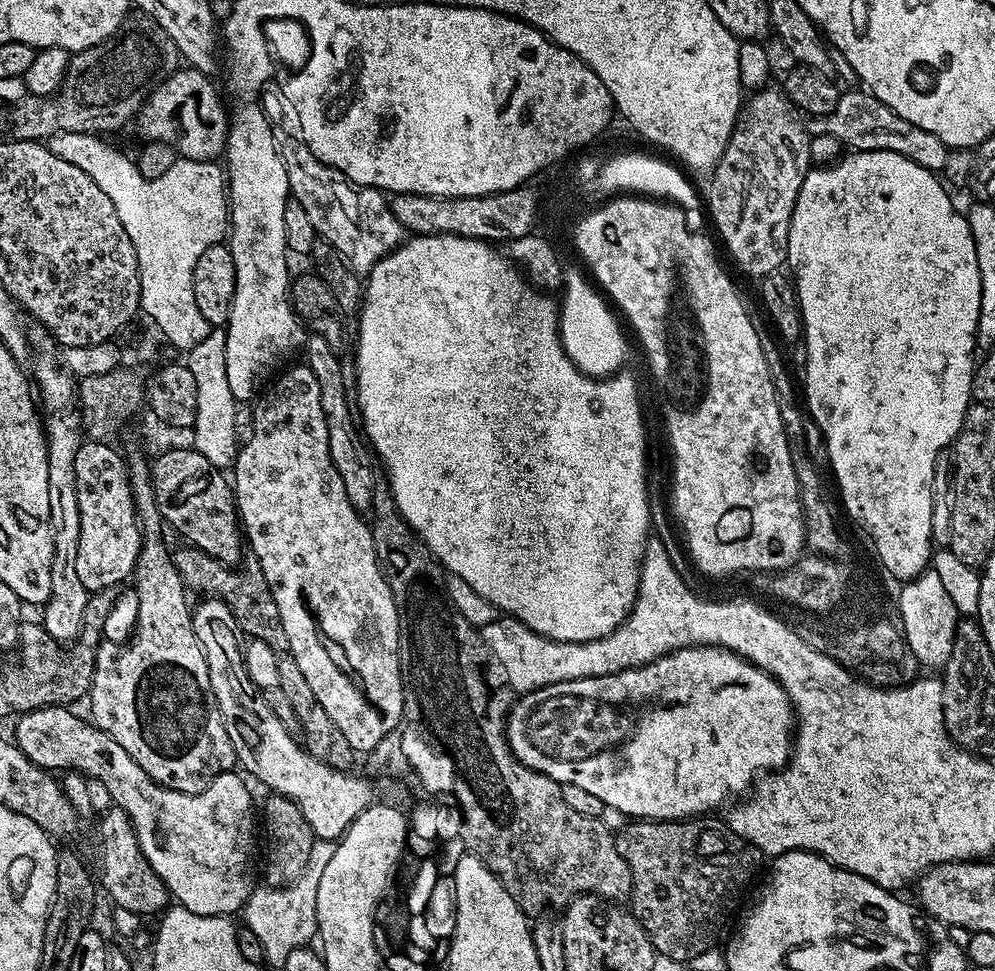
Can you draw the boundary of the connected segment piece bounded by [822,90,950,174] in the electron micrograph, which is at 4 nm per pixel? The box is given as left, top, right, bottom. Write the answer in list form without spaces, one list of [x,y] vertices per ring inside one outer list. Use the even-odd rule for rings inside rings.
[[[867,90],[860,92],[841,91],[838,106],[833,112],[823,117],[823,131],[840,140],[841,145],[851,146],[858,152],[873,152],[887,150],[897,152],[914,162],[918,162],[926,170],[937,174],[943,173],[949,147],[938,134],[930,134],[930,130],[922,130],[922,126],[914,126],[914,122],[906,122],[890,106],[886,106],[877,96]],[[852,144],[852,145],[848,145]]]

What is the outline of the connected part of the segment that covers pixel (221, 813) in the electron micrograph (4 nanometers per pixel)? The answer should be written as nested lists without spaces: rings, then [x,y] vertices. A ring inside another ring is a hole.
[[[49,706],[35,708],[33,712],[21,715],[16,724],[14,742],[40,768],[49,770],[71,770],[80,772],[89,780],[102,782],[106,790],[110,790],[113,805],[121,808],[130,818],[132,829],[136,832],[136,841],[154,874],[162,878],[162,882],[170,893],[171,899],[186,910],[200,915],[231,917],[243,909],[251,894],[254,881],[252,871],[257,871],[258,860],[252,855],[258,844],[258,816],[252,813],[252,792],[248,789],[249,781],[243,775],[236,776],[235,771],[223,772],[215,776],[206,786],[206,790],[186,794],[178,790],[163,788],[156,784],[110,734],[106,734],[95,724],[72,713],[68,706]]]

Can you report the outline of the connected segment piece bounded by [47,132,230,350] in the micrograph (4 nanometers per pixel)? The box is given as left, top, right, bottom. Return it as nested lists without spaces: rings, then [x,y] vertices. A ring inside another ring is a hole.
[[[59,132],[47,141],[48,149],[66,162],[74,162],[78,170],[90,174],[122,218],[130,242],[138,254],[140,267],[140,300],[172,300],[180,304],[172,312],[172,338],[170,345],[177,350],[191,350],[208,336],[210,325],[194,306],[192,270],[184,266],[172,280],[172,260],[180,256],[180,244],[188,244],[189,257],[195,258],[210,246],[221,243],[230,228],[230,209],[226,191],[226,172],[219,163],[210,160],[185,160],[178,158],[162,178],[142,178],[136,161],[130,155],[111,148],[99,135],[87,132]],[[172,280],[172,281],[171,281]],[[190,316],[196,332],[184,332],[184,319]]]

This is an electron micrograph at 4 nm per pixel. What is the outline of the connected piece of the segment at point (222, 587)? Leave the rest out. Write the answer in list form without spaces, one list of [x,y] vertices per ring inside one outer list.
[[[183,547],[173,553],[173,560],[185,587],[191,593],[198,593],[198,596],[224,600],[236,618],[237,627],[243,633],[245,631],[247,637],[262,639],[278,652],[277,656],[281,660],[284,660],[284,651],[288,651],[289,648],[289,638],[286,635],[285,626],[282,625],[282,618],[277,603],[274,602],[272,590],[259,565],[248,562],[249,564],[245,563],[243,566],[233,568],[204,554],[198,548]]]

